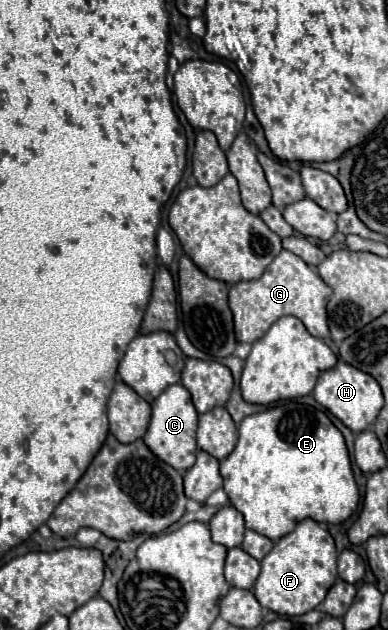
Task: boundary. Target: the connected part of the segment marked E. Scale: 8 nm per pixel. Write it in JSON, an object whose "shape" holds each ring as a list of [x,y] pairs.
{"shape":[[[311,396],[295,398],[265,412],[247,416],[239,426],[235,450],[221,462],[221,476],[225,480],[223,490],[227,492],[229,502],[243,514],[247,528],[271,540],[283,538],[305,518],[325,524],[345,522],[359,504],[359,490],[351,472],[343,434],[333,426],[327,412]]]}

